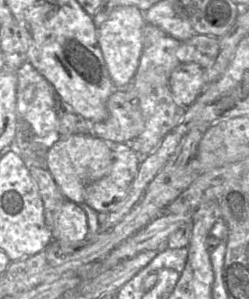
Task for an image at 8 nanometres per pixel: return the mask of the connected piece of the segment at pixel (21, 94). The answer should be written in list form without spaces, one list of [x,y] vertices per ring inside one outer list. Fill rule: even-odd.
[[[29,64],[17,71],[16,111],[39,137],[58,134],[59,99],[52,85]]]

